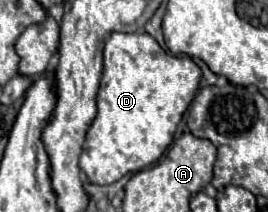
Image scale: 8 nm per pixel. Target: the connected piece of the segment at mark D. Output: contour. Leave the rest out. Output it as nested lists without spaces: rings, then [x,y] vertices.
[[[113,32],[105,42],[97,116],[87,130],[81,170],[95,184],[113,184],[127,172],[155,164],[173,140],[183,112],[199,89],[201,68],[189,56],[165,52],[147,32]]]

